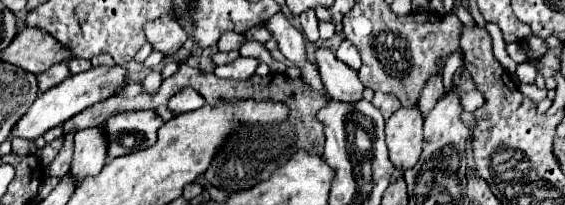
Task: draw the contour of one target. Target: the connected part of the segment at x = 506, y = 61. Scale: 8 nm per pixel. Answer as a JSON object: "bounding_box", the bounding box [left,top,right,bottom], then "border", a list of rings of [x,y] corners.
{"bounding_box":[485,23,517,75],"border":[[[487,23],[485,26],[488,33],[491,35],[493,41],[493,53],[495,58],[509,71],[510,75],[513,75],[517,69],[517,64],[508,56],[505,49],[505,42],[503,39],[502,32],[497,24]]]}

